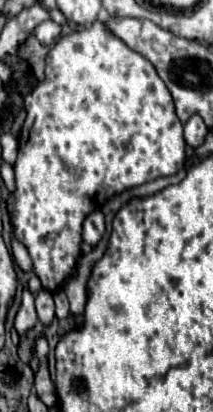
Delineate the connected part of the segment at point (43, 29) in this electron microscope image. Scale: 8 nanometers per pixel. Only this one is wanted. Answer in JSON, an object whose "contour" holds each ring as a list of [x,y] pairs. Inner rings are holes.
{"contour":[[[47,20],[47,22],[43,22],[43,24],[39,24],[39,26],[35,28],[35,38],[37,38],[43,46],[51,46],[51,44],[57,40],[59,32],[61,32],[61,26],[55,24],[53,20]]]}

